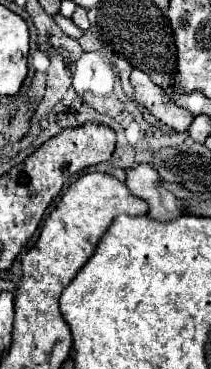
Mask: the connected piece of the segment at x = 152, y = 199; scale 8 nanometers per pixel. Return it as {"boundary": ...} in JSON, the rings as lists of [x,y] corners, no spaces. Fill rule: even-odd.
{"boundary":[[[139,164],[135,168],[127,168],[127,188],[131,190],[131,194],[143,198],[149,204],[149,216],[157,218],[157,220],[171,220],[181,216],[185,210],[179,202],[179,198],[175,198],[161,182],[159,182],[159,174],[153,166],[149,164]]]}

